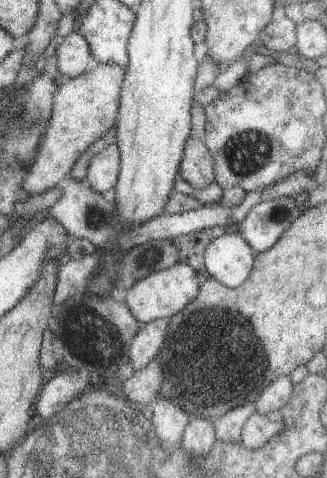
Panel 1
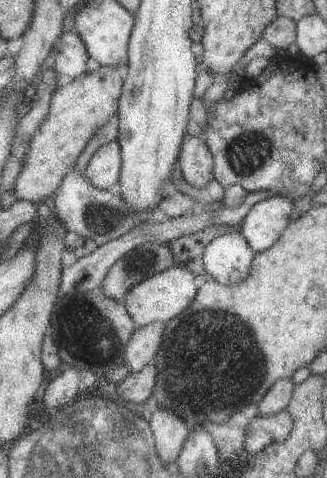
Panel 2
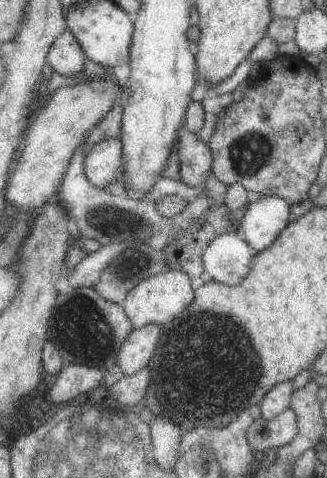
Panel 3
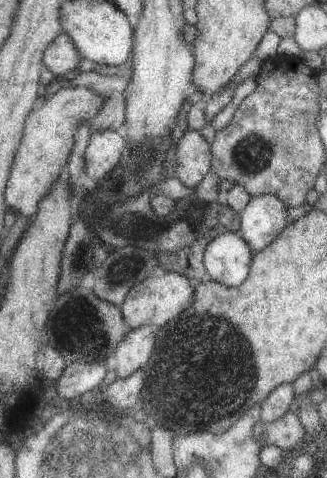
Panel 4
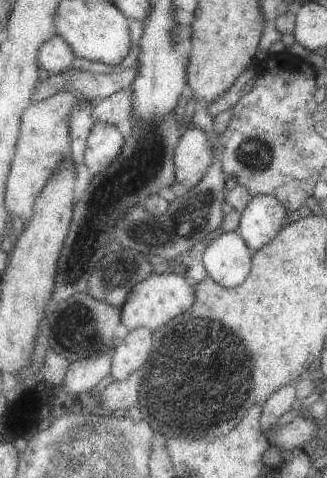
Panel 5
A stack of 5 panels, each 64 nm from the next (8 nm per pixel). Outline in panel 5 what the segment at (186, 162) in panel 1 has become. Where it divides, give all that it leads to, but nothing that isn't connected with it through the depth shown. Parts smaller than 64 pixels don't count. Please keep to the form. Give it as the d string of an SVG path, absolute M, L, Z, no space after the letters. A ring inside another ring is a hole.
M187 128L175 150L173 150L173 166L175 166L175 184L185 186L189 192L207 172L213 162L213 144L207 140L207 132L199 128Z

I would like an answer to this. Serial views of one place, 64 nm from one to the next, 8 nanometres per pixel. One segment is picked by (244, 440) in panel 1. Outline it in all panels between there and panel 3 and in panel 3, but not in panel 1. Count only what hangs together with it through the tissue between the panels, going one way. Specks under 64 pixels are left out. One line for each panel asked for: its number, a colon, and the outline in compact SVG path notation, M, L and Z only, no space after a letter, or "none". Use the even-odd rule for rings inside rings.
2: M285 410L273 416L255 416L243 430L245 432L245 438L243 438L245 454L255 456L265 446L285 440L291 434L291 428L293 428L291 416Z
3: M287 408L271 420L265 420L261 416L253 420L247 428L247 444L251 452L261 456L269 448L277 450L279 446L289 444L297 436L295 432L297 432L297 420L291 408Z

